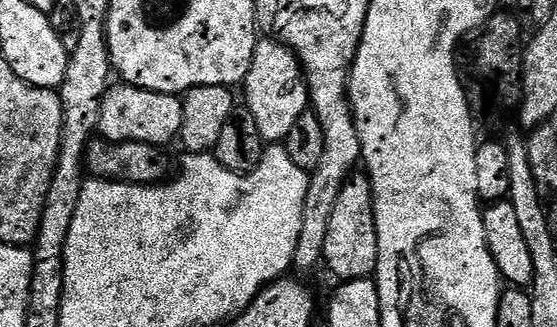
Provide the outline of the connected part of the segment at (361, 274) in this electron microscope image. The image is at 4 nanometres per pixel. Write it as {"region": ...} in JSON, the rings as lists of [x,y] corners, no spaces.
{"region":[[[356,172],[347,179],[341,188],[341,196],[337,196],[337,204],[333,208],[333,216],[329,219],[329,236],[325,236],[325,252],[323,262],[343,282],[370,279],[377,268],[377,224],[375,223],[375,201],[371,190],[371,179],[366,173]]]}

